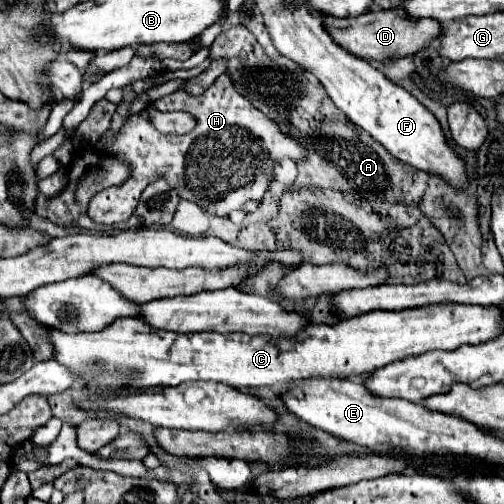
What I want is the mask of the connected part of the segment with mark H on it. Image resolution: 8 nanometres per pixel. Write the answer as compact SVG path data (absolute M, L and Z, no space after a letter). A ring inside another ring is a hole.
M226 75L218 77L200 97L190 97L184 91L170 93L164 99L154 101L154 109L190 113L196 117L196 127L186 135L170 137L158 133L154 125L150 125L146 109L132 115L120 129L112 147L108 147L108 153L130 165L130 177L122 185L100 191L90 201L88 215L94 223L112 225L128 221L146 185L156 181L160 175L178 189L182 199L190 199L208 211L216 209L216 215L228 215L230 211L242 209L248 201L258 203L262 199L268 183L264 179L264 171L272 167L272 161L278 157L288 157L292 161L304 159L304 147L284 135L276 123L236 93L230 77Z

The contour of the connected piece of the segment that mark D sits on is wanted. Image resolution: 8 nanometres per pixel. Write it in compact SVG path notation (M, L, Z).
M388 9L378 13L366 13L360 17L350 19L334 19L334 17L322 17L324 27L332 35L332 39L344 47L346 51L362 57L364 61L376 65L384 59L398 59L406 55L414 55L416 51L430 45L430 41L438 39L440 23L434 19L412 19L406 17L402 9Z

